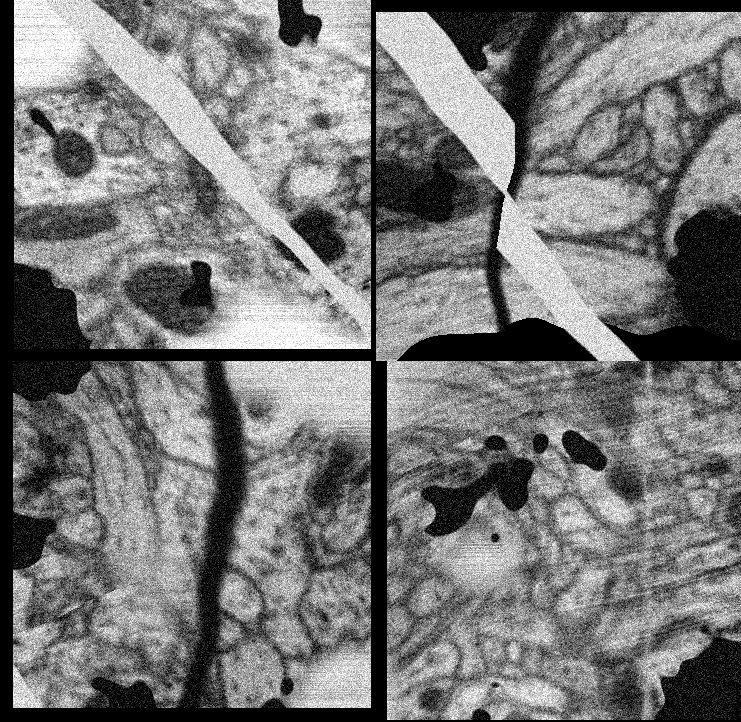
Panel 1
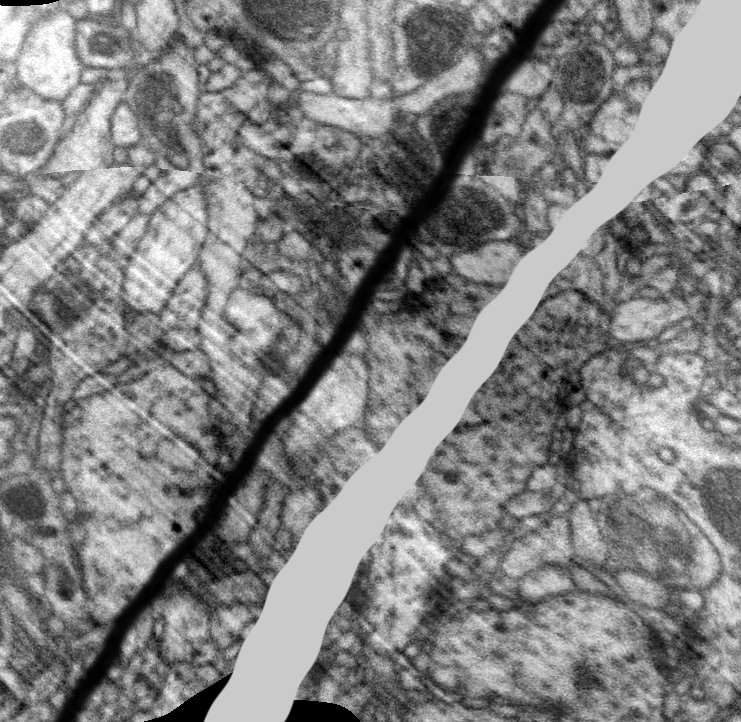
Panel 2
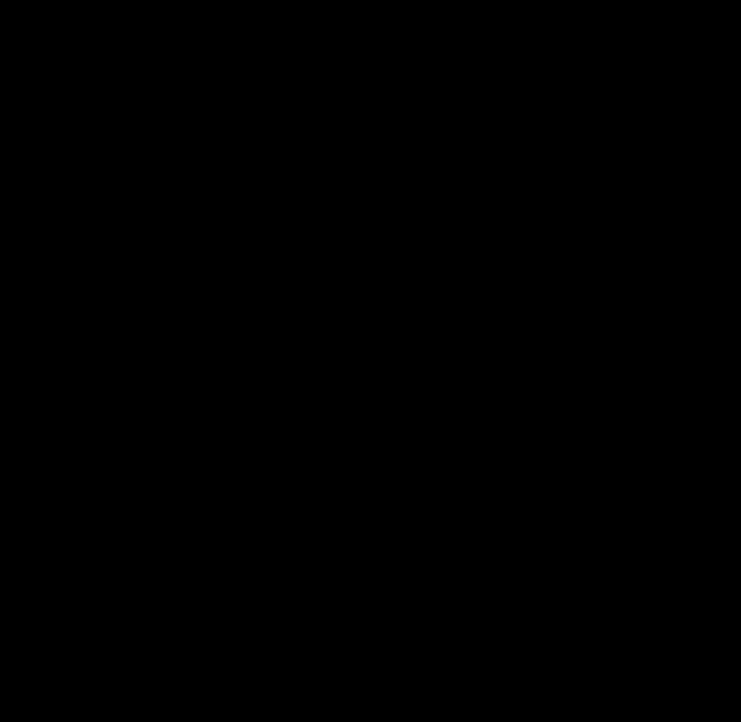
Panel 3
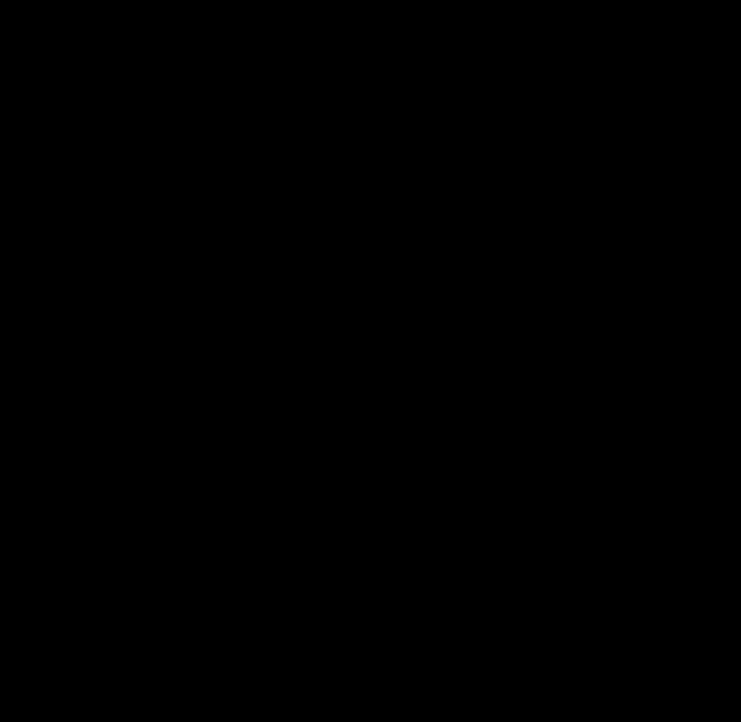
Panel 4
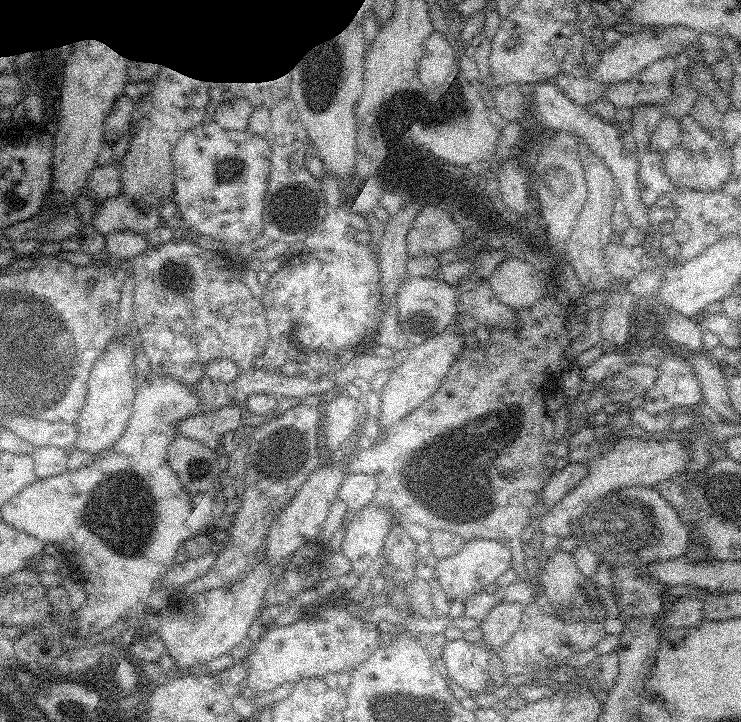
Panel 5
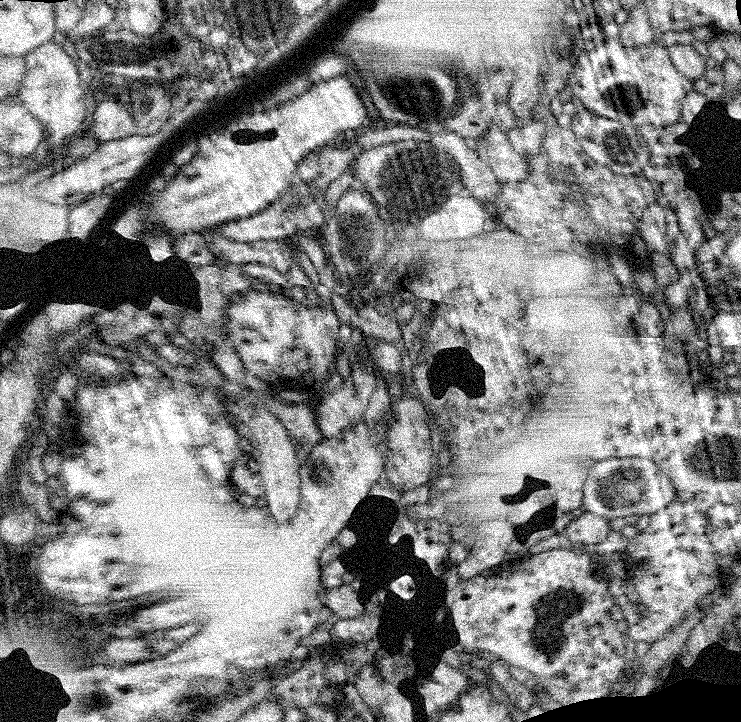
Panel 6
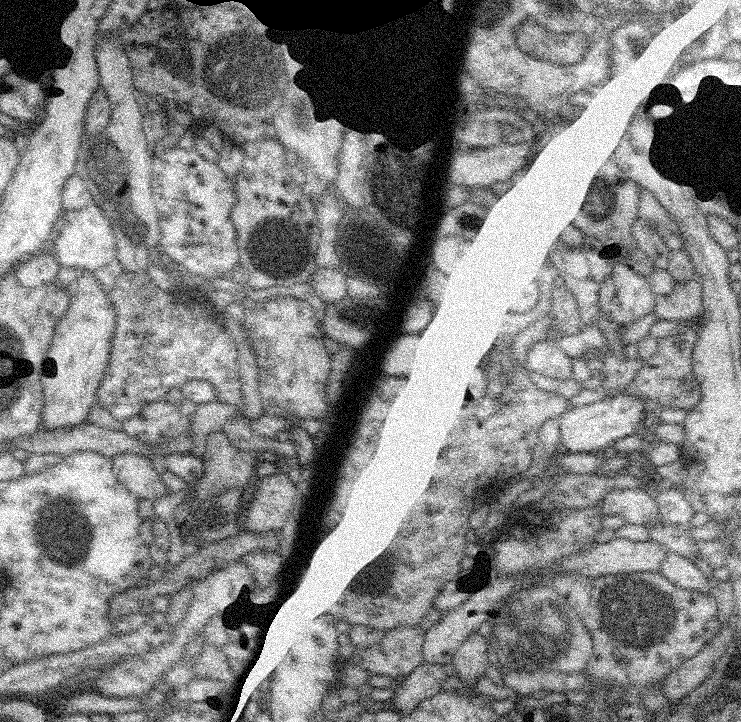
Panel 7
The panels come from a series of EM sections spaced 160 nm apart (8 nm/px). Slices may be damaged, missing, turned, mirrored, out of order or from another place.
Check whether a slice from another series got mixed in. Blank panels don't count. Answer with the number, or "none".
1

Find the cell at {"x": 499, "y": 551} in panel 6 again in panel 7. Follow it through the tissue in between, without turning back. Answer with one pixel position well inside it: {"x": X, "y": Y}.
{"x": 441, "y": 642}

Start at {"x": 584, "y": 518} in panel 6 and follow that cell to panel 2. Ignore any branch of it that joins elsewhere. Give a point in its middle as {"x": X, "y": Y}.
{"x": 646, "y": 590}

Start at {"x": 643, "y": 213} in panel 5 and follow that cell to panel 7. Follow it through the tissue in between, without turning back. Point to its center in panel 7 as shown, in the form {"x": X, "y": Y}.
{"x": 584, "y": 270}

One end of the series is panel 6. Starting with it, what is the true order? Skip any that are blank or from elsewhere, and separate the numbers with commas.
6, 2, 7, 5

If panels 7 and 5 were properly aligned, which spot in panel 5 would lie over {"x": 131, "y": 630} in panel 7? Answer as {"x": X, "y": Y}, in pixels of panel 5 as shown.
{"x": 218, "y": 571}

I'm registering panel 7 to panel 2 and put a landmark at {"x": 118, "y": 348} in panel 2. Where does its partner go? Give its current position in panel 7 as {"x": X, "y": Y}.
{"x": 45, "y": 432}

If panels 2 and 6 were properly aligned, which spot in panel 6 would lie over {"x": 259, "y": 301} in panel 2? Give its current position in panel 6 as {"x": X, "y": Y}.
{"x": 273, "y": 307}

